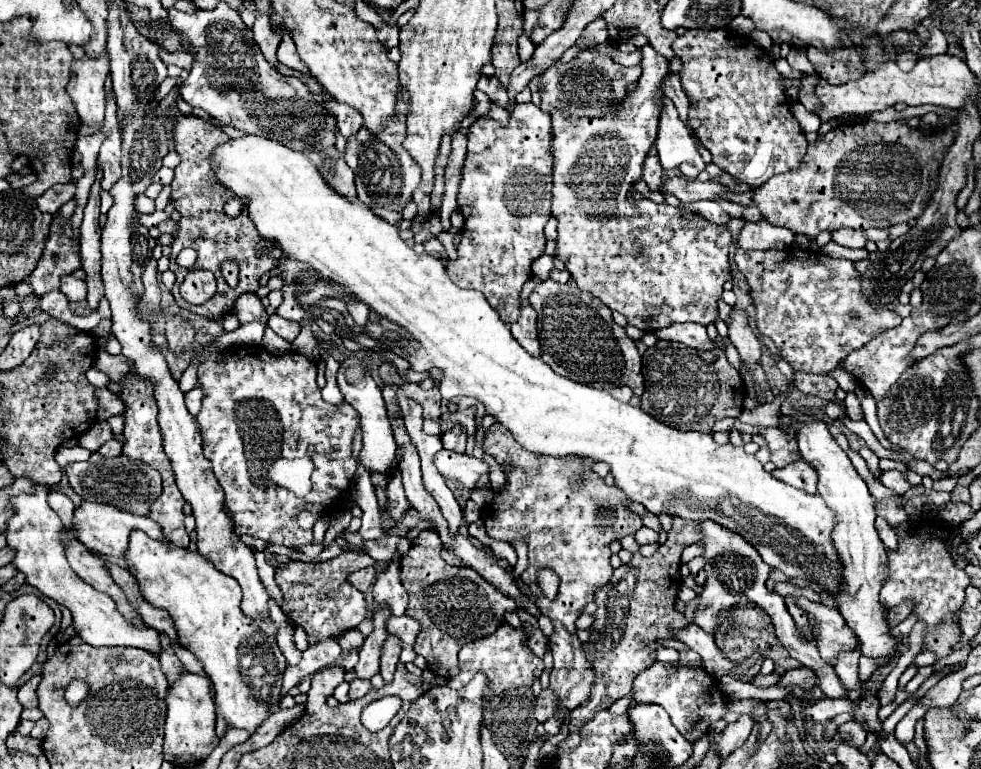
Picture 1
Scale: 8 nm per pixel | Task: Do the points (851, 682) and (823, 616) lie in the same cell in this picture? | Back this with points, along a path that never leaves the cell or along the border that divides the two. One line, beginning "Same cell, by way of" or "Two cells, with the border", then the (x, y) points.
Two cells, with the border (833, 664), (835, 658), (838, 656), (838, 653), (841, 653), (842, 651), (849, 651), (855, 648), (859, 648)

